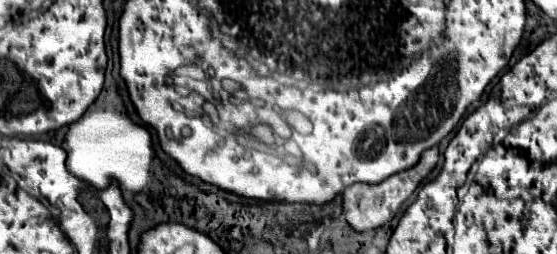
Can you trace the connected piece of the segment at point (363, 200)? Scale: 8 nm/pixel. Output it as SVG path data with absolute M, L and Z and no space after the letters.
M428 148L426 152L422 152L418 164L414 168L408 168L406 172L398 172L390 178L386 178L382 184L352 184L344 190L344 212L346 212L346 222L358 230L372 230L378 228L382 224L386 224L388 220L394 218L394 214L398 212L398 208L404 204L404 200L418 188L418 184L428 176L428 172L436 166L438 162L438 148Z

